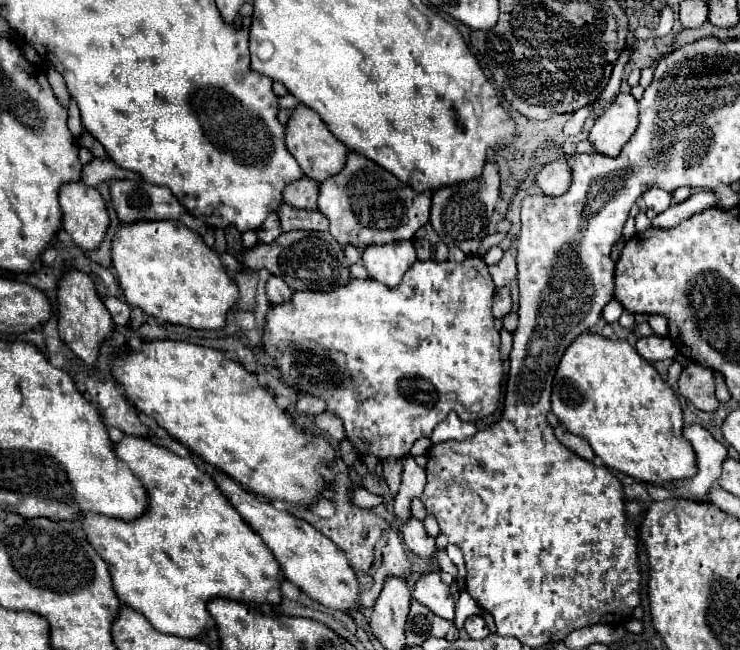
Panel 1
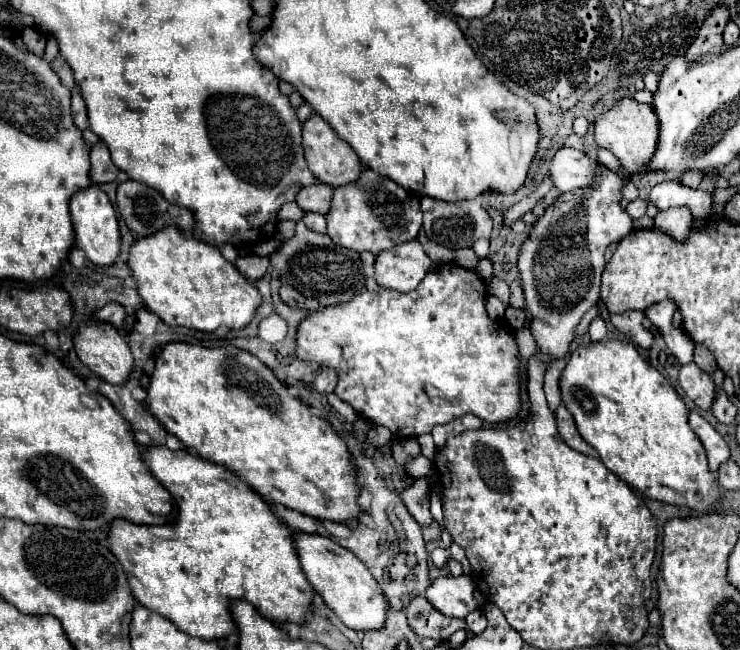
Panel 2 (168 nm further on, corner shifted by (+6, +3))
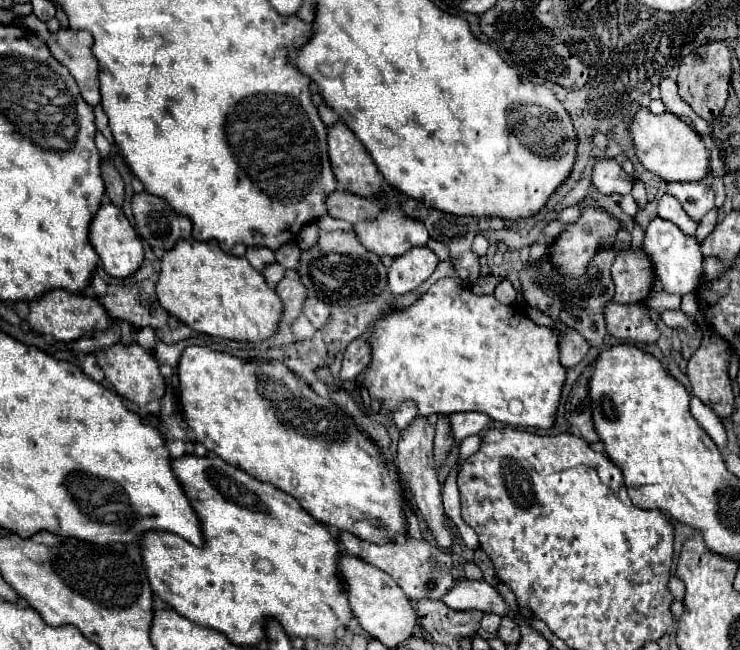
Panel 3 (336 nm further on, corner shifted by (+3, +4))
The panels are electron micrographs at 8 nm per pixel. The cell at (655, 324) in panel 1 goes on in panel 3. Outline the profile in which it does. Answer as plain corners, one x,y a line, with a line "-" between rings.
655,217
649,223
649,237
647,237
647,231
645,231
643,247
645,247
643,251
651,257
655,275
663,281
667,293
685,295
685,293
697,289
699,279
703,275
703,257
701,257
697,241
693,237
687,239
675,223
667,221
667,219
661,219
661,217

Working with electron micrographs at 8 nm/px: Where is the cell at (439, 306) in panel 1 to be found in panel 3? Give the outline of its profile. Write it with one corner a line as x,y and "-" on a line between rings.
439,279
417,299
417,303
375,323
369,335
373,361
367,367
367,377
363,381
369,395
383,399
383,409
387,411
413,399
419,413
425,415
479,411
493,421
513,427
553,429
561,389
567,379
567,371
559,363
559,335
549,327
537,325
521,313
521,309
507,307
493,295
475,295
467,285
461,285
459,289
459,285
459,279

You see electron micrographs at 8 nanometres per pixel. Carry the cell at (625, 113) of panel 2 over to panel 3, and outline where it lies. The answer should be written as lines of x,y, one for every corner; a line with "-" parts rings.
639,109
633,123
631,123
629,135
633,139
639,161
649,171
663,177
667,183
673,183
673,181
679,181
679,183
683,183
683,181
701,181
711,171
711,163
709,163
711,153
709,153
709,149
705,147
705,143
697,135
697,131
673,113
653,115
647,109

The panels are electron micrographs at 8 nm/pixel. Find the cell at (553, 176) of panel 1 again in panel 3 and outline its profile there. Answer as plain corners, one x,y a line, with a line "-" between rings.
599,159
593,169
593,185
605,195
627,195
633,187
633,179
621,169
615,159

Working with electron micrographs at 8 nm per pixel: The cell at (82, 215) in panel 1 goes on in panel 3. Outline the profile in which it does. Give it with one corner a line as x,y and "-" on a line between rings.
105,203
99,207
99,211
95,213
93,221
91,221
91,229
89,229
89,239
93,249
97,251
97,255
101,257
101,265
103,269
117,279
127,279
133,273
139,271
139,267
145,261
145,251
141,245
141,239
137,237
137,231
133,229
133,225
129,223
129,219
123,215
123,211
111,203

